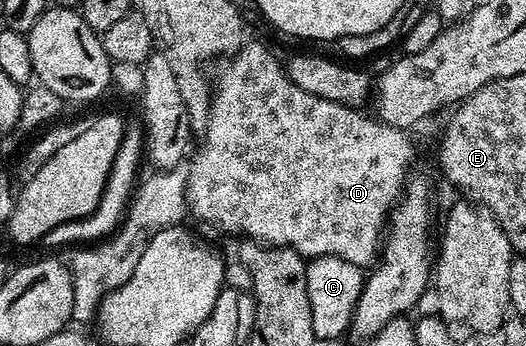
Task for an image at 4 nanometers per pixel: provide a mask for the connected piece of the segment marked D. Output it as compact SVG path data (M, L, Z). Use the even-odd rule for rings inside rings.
M247 41L242 49L233 55L231 66L223 68L216 74L216 81L212 86L210 100L210 115L206 129L201 131L202 143L197 143L193 151L194 163L186 170L186 209L191 215L195 214L202 222L223 230L226 234L242 234L243 239L251 242L261 242L264 246L287 246L309 260L319 258L325 254L335 254L363 268L370 268L377 263L380 257L380 243L384 238L384 227L402 196L402 191L411 173L410 161L414 158L414 146L405 129L400 126L389 126L379 122L377 117L361 114L358 108L341 106L335 102L324 100L320 96L312 96L304 92L291 80L286 73L283 63L262 42Z

